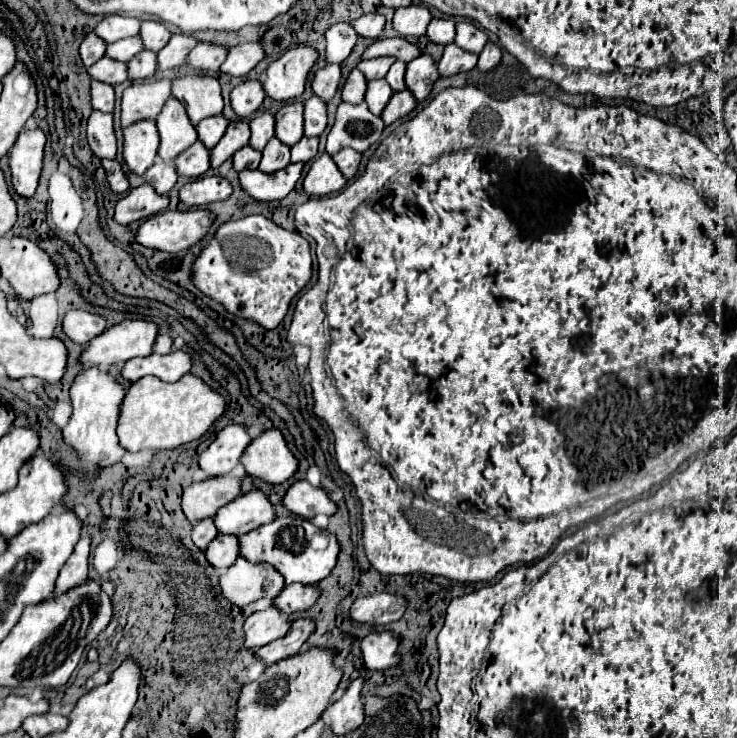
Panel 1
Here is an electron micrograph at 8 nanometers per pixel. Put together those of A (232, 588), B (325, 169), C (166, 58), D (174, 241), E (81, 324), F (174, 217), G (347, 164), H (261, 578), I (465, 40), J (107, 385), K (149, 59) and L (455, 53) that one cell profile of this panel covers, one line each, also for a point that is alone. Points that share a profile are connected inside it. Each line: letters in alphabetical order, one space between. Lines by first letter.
A H
B
C
D F
E
G
I
J
K
L

